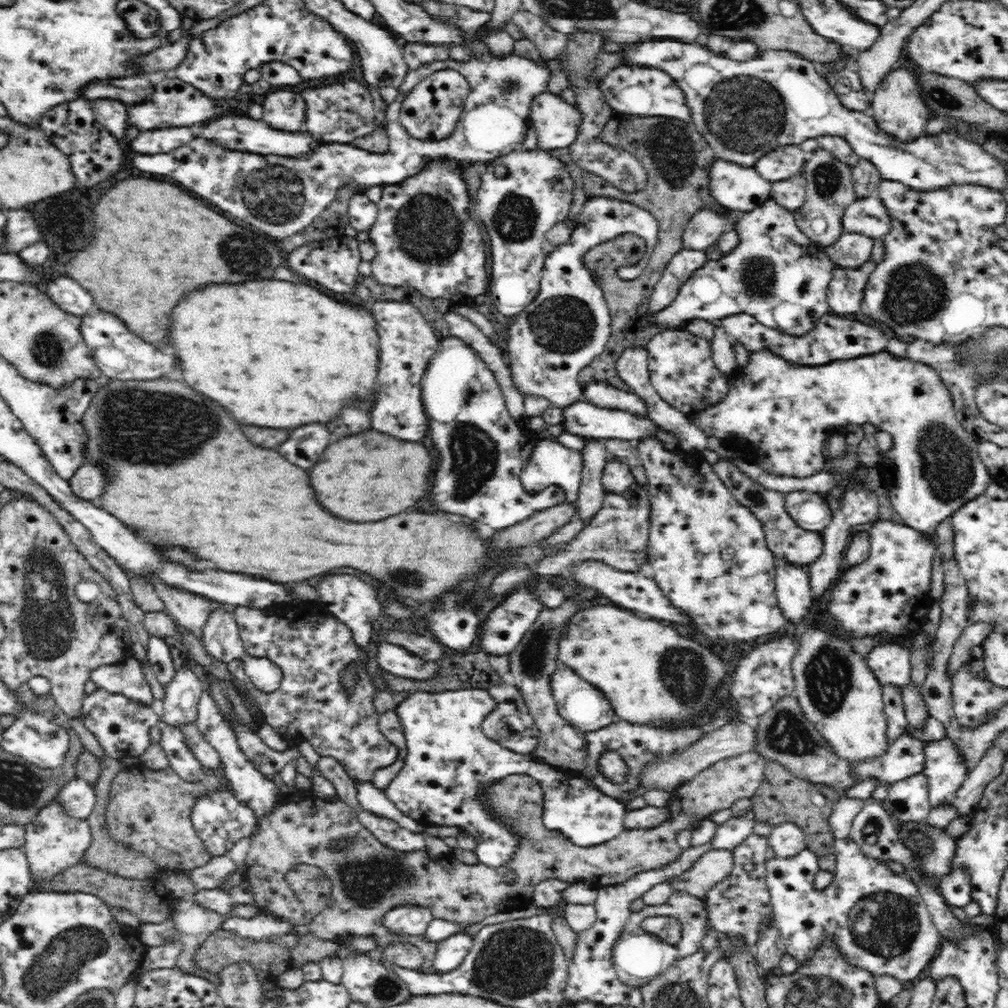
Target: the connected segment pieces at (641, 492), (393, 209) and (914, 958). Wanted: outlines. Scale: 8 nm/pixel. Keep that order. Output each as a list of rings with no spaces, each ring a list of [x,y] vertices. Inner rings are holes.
[[[634,483],[630,490],[622,494],[606,493],[602,509],[592,522],[587,524],[578,536],[574,536],[574,540],[570,540],[566,548],[560,547],[560,552],[542,558],[536,566],[536,572],[564,574],[572,562],[588,558],[602,560],[624,572],[638,572],[638,568],[642,568],[642,564],[647,562],[648,524],[650,524],[648,516],[650,516],[650,501],[647,489],[642,489],[638,483]]]
[[[434,161],[431,165],[428,165],[427,169],[424,169],[422,173],[407,178],[406,181],[400,182],[400,184],[383,185],[381,199],[377,202],[377,207],[378,218],[375,222],[376,226],[370,230],[368,240],[374,244],[376,250],[376,256],[374,256],[374,259],[370,262],[370,276],[372,276],[380,285],[397,288],[414,288],[415,290],[418,290],[422,296],[431,299],[446,298],[449,299],[453,305],[470,303],[476,296],[487,294],[488,272],[486,272],[486,250],[480,234],[480,221],[472,210],[472,200],[468,195],[466,181],[464,181],[462,175],[458,173],[456,165],[452,165],[450,161]]]
[[[850,837],[842,838],[841,840],[836,839],[836,850],[834,850],[834,855],[836,855],[836,868],[834,880],[825,888],[820,890],[814,886],[814,879],[818,871],[821,870],[819,867],[818,856],[814,855],[810,849],[806,848],[802,850],[799,854],[794,857],[789,858],[779,858],[770,860],[766,863],[767,868],[767,889],[771,896],[772,910],[773,910],[773,920],[774,925],[780,933],[781,939],[784,941],[784,946],[786,947],[787,953],[796,959],[796,964],[807,965],[811,958],[815,955],[815,952],[822,947],[832,947],[834,951],[838,951],[850,965],[866,970],[870,974],[877,976],[892,976],[900,982],[910,982],[914,978],[918,978],[928,965],[933,961],[933,958],[939,953],[941,949],[941,942],[943,941],[942,935],[938,932],[938,929],[934,926],[932,919],[930,918],[930,913],[920,892],[916,889],[916,885],[908,879],[908,876],[898,875],[894,871],[890,870],[888,866],[880,861],[873,860],[872,858],[867,858],[864,854],[861,854],[860,848],[851,840]]]

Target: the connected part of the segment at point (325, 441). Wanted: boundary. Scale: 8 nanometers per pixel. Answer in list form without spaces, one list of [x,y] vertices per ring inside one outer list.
[[[304,424],[290,430],[290,438],[278,446],[278,452],[292,464],[308,470],[318,462],[324,448],[330,444],[330,434],[320,424]]]

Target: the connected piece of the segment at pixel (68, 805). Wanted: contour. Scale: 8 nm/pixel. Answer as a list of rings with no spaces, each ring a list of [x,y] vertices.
[[[76,776],[57,791],[59,801],[72,818],[88,818],[96,806],[96,788],[86,779]]]

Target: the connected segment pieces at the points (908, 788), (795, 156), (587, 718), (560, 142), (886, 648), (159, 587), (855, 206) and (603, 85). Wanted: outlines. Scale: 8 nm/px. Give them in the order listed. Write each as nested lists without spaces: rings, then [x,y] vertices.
[[[919,773],[892,783],[883,807],[900,821],[926,821],[932,810],[927,777]]]
[[[788,145],[771,150],[755,164],[758,174],[771,183],[802,175],[808,154],[799,145]]]
[[[561,665],[560,669],[556,669],[551,674],[549,681],[560,716],[576,730],[580,729],[583,733],[590,733],[620,720],[612,709],[611,702],[604,698],[604,694],[596,690],[592,684],[584,682],[584,678],[580,678],[570,667]]]
[[[548,91],[539,94],[531,104],[531,124],[538,135],[539,148],[545,151],[573,145],[582,119],[575,105]]]
[[[896,642],[878,643],[867,654],[867,663],[883,686],[895,684],[903,688],[911,682],[911,653],[906,648],[896,645]]]
[[[152,581],[151,583],[158,596],[164,601],[165,608],[171,616],[201,642],[202,629],[208,618],[208,612],[216,602],[190,592],[168,587],[160,581]]]
[[[878,195],[857,198],[842,212],[844,233],[862,234],[874,239],[882,239],[891,230],[888,211]]]
[[[622,65],[613,68],[604,80],[599,80],[598,89],[613,112],[636,117],[670,117],[690,123],[690,113],[686,107],[684,93],[664,71],[639,66]]]

